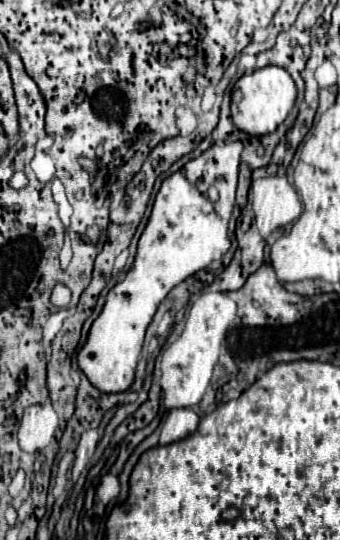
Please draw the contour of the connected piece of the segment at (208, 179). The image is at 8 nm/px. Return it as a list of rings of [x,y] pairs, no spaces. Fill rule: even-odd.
[[[239,141],[213,145],[163,181],[149,223],[139,239],[135,263],[125,279],[107,293],[105,307],[93,321],[87,343],[77,353],[79,369],[95,387],[99,387],[99,391],[121,393],[131,387],[145,331],[159,303],[175,285],[229,251],[231,241],[227,235],[227,223],[235,207],[241,151],[243,143]]]

